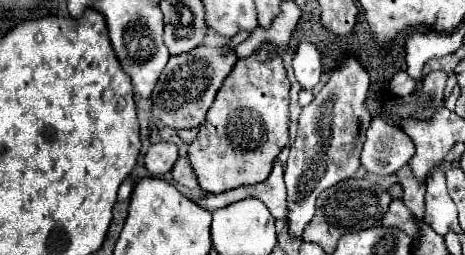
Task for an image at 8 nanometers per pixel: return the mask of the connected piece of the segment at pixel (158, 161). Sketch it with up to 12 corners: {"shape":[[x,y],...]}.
{"shape":[[156,143],[144,155],[144,167],[160,177],[178,159],[174,143]]}

